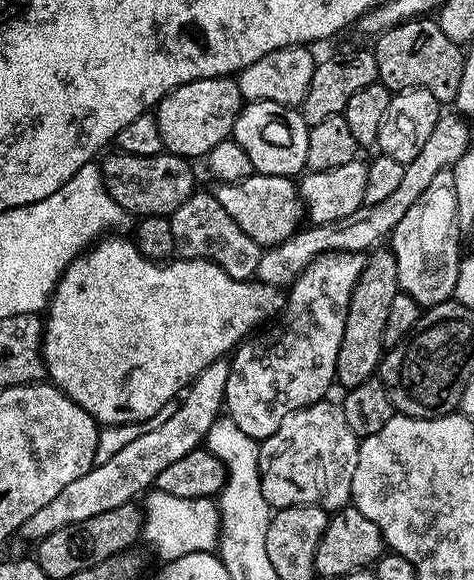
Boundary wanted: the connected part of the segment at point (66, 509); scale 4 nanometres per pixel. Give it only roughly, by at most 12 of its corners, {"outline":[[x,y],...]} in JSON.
{"outline":[[228,359],[23,522],[39,541],[149,492],[222,415]]}

